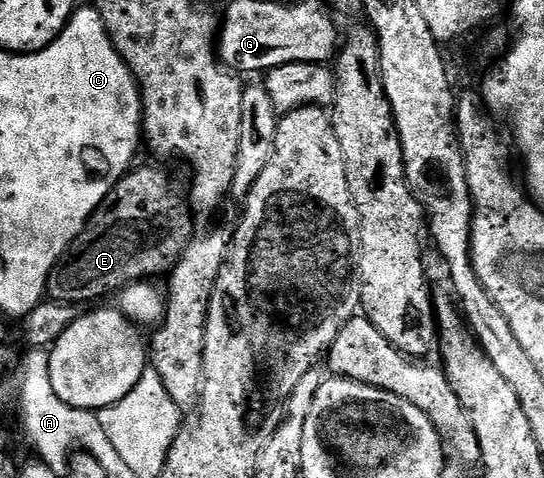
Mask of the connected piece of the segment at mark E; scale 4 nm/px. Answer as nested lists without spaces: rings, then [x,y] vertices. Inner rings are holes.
[[[136,169],[126,172],[114,185],[99,208],[89,216],[80,233],[74,237],[64,255],[57,260],[47,286],[48,296],[52,300],[66,303],[93,301],[104,293],[114,294],[125,286],[132,285],[134,281],[157,279],[153,277],[160,273],[161,276],[168,274],[177,258],[189,246],[191,232],[189,233],[189,217],[185,214],[186,202],[177,198],[172,179],[161,169]]]

